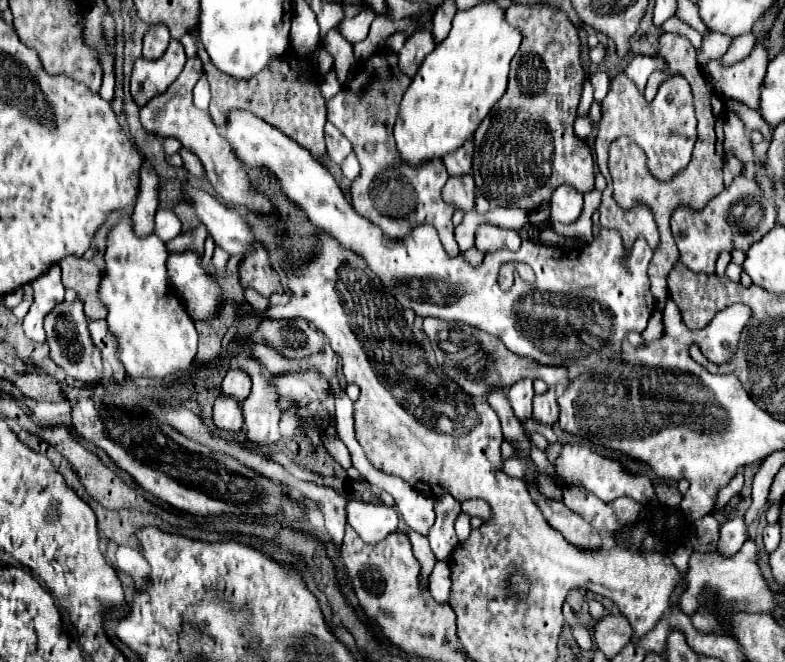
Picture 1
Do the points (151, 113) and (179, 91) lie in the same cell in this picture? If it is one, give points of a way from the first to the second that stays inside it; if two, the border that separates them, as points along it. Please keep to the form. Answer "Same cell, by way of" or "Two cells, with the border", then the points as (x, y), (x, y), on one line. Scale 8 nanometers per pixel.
Same cell, by way of (154, 106)

